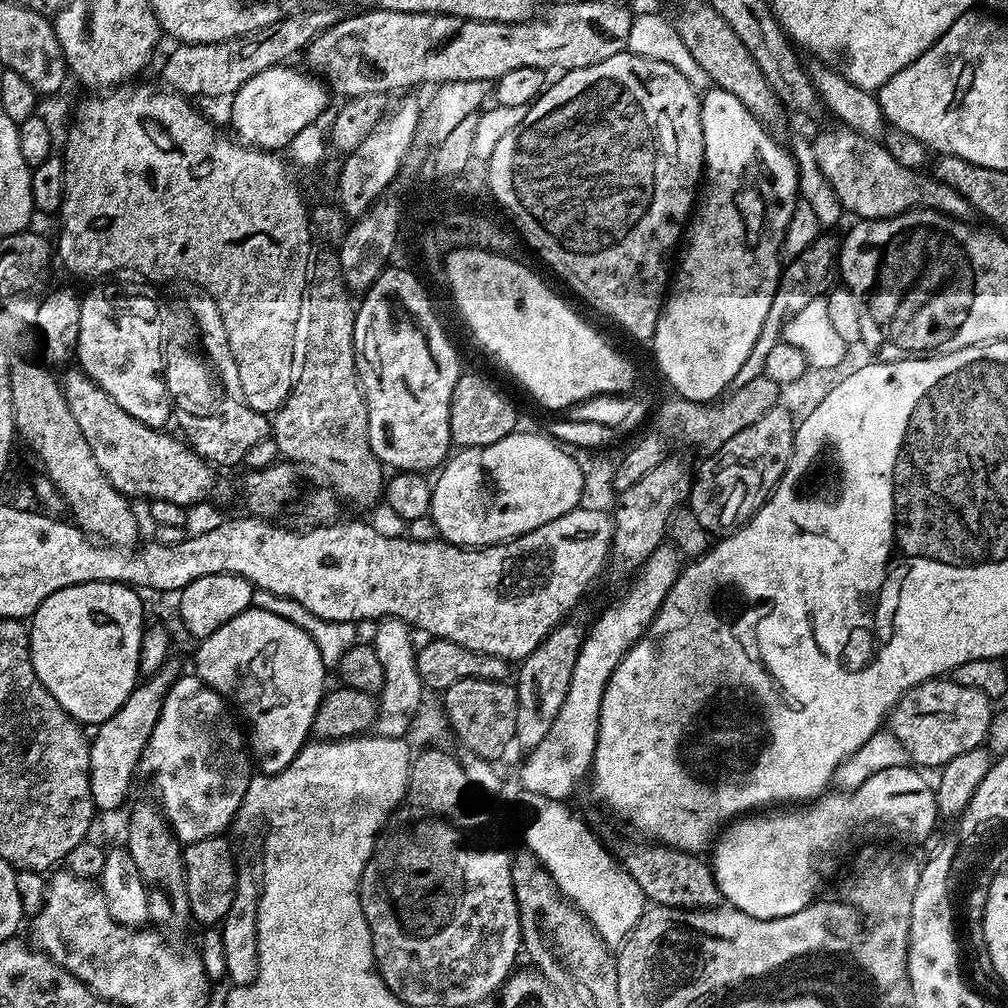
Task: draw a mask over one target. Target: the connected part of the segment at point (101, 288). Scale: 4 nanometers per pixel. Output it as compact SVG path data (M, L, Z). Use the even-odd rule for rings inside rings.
M108 282L97 283L100 284L97 288L83 293L75 363L132 418L148 427L163 429L164 423L174 413L174 399L168 393L167 378L164 377L164 347L158 300L140 284L104 283Z

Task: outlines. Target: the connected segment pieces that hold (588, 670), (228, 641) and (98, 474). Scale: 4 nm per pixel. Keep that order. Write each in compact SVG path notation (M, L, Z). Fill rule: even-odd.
M659 546L656 550L654 550L654 554L648 560L645 560L642 567L639 569L640 572L636 576L636 581L633 582L632 585L628 588L628 593L625 594L624 597L621 598L617 604L612 604L608 609L605 610L604 613L601 614L600 617L597 618L596 621L593 622L592 628L587 629L584 641L582 642L582 646L580 647L580 653L578 654L578 662L574 662L574 674L570 674L570 690L566 690L566 702L562 706L562 710L558 714L558 718L554 722L554 726L550 730L550 734L546 737L542 742L538 742L538 746L534 749L531 749L527 753L528 758L525 760L524 765L520 768L520 784L522 787L528 791L528 794L533 796L542 796L547 800L558 800L561 802L567 801L569 798L568 795L571 794L572 791L576 788L576 783L579 782L580 779L587 777L589 775L590 769L592 767L592 759L594 758L594 750L596 749L596 743L598 742L598 728L600 726L600 711L602 710L602 698L604 697L604 691L606 690L606 686L608 685L608 679L612 677L614 674L614 670L618 666L618 662L622 662L622 658L626 655L627 652L631 650L633 646L636 645L639 640L644 636L644 632L650 626L650 622L655 618L658 614L658 610L662 606L662 602L666 598L666 594L670 592L672 587L674 586L674 582L678 577L680 577L680 569L682 567L681 557L678 555L676 557L676 552L672 548L666 548L667 546Z
M253 606L218 626L214 634L203 637L199 644L195 675L229 705L240 707L255 767L257 764L264 774L290 768L296 755L309 743L314 714L326 691L326 665L316 643L294 622Z
M17 359L10 370L10 398L19 439L24 439L32 447L33 454L40 459L39 467L49 476L64 500L67 511L69 513L72 511L71 519L77 528L81 528L90 538L109 546L135 545L141 539L140 524L136 521L131 506L128 505L131 504L129 497L116 490L107 480L106 474L102 472L97 459L94 458L93 451L90 450L89 443L83 437L82 430L78 428L77 422L74 422L74 415L70 414L61 381L57 377L56 380L52 377L51 367L40 364L35 364L32 360Z

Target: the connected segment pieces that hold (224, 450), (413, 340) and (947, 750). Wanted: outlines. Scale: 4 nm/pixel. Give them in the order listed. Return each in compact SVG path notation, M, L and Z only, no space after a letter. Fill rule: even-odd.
M237 397L222 400L218 404L220 410L215 409L203 413L183 411L179 415L181 417L180 428L183 432L181 435L190 448L204 460L215 465L232 466L236 463L239 465L252 446L269 437L270 420L265 413L254 411Z
M389 266L385 268L384 273L378 277L376 281L368 287L367 292L363 293L361 304L356 308L356 321L354 322L354 334L352 341L354 342L354 354L356 355L356 373L360 379L360 388L364 392L364 400L368 404L368 437L370 438L370 446L374 450L374 454L384 466L392 470L402 472L423 472L431 473L433 470L439 469L441 465L449 459L450 451L453 447L452 431L450 430L450 402L452 401L452 391L456 383L460 381L462 369L460 369L460 356L456 353L456 348L452 345L450 337L444 333L444 328L440 325L440 320L436 317L436 312L432 309L432 304L428 301L428 296L424 293L424 288L420 285L420 280L412 272L407 272L404 268L395 268Z
M951 678L927 680L906 692L892 707L890 731L907 750L913 765L924 770L939 770L958 758L958 754L979 748L989 739L988 731L994 715L992 704L986 694L970 690L970 686L958 686Z

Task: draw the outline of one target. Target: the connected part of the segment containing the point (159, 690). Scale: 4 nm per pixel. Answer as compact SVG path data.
M168 659L163 668L152 676L141 679L133 688L128 700L106 722L102 722L90 740L90 794L101 813L112 812L128 796L132 779L138 776L140 760L144 757L144 747L148 745L150 734L160 717L164 699L173 684L180 679L182 669L175 659Z

